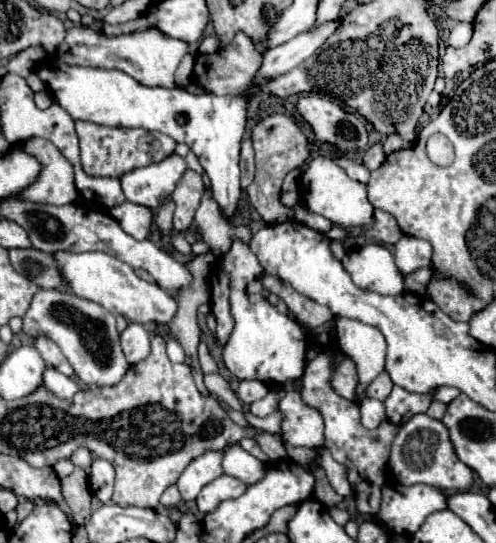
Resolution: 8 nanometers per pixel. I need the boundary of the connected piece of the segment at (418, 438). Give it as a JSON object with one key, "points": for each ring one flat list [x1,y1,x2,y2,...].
{"points":[[428,414,412,416,406,424,400,426,390,448,388,466,392,476,404,486,430,484,442,492,458,492,468,490,474,484,474,472,458,460,454,446,450,444,446,426,440,420,430,418]]}

